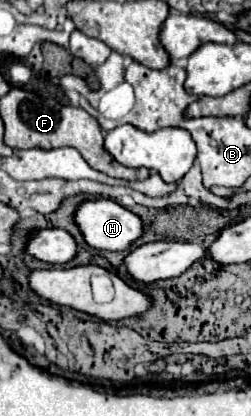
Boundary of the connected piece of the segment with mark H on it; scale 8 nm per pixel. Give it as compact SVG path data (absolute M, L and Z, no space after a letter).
M105 198L81 204L81 208L75 212L75 224L79 226L85 242L99 250L127 250L135 240L143 236L143 226L145 226L139 214L123 208L115 200L105 200Z

